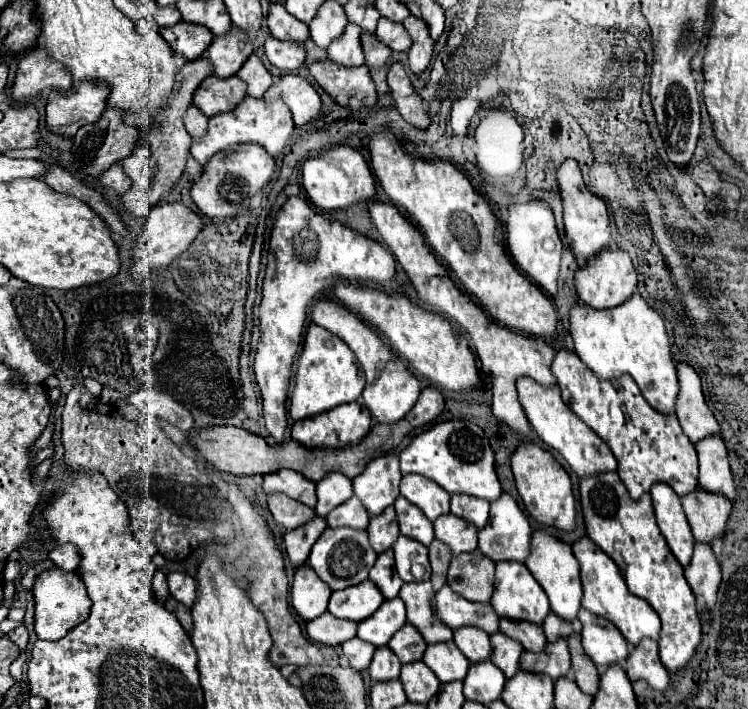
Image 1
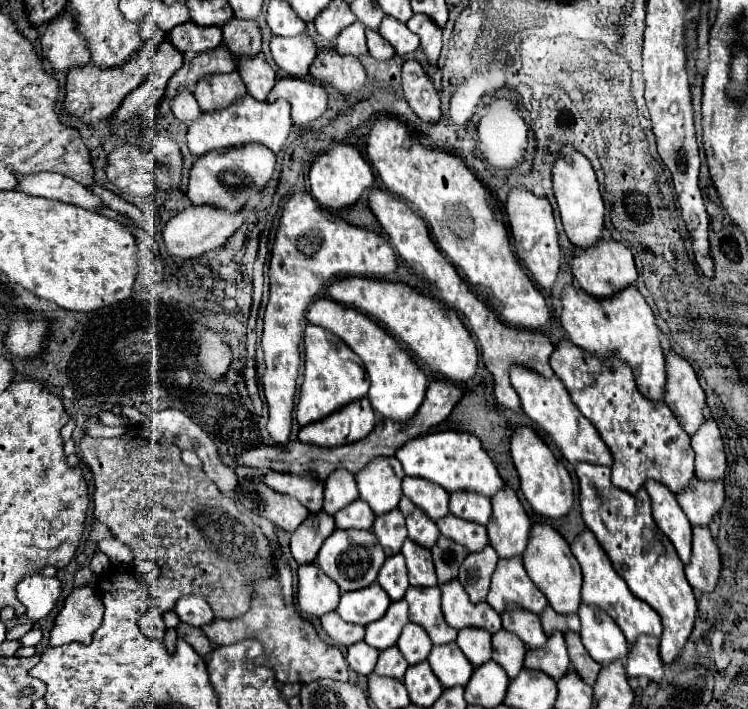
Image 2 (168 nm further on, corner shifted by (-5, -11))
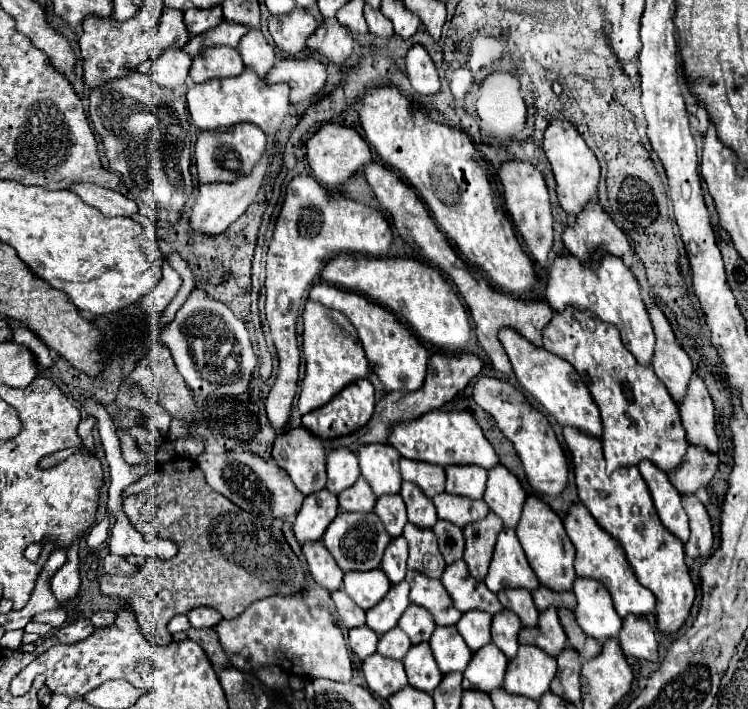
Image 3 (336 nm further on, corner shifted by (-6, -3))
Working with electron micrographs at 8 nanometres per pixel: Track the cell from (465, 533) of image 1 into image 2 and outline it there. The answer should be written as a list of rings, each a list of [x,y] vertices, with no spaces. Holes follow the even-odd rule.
[[[449,513],[447,517],[437,521],[437,527],[441,535],[455,539],[455,543],[467,547],[469,553],[479,553],[487,545],[487,531],[485,527],[479,527],[479,523],[457,519]]]

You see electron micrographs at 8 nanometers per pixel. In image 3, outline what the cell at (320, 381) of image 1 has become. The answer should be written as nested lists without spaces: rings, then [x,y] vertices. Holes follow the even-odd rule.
[[[308,299],[304,305],[302,319],[304,319],[302,351],[304,351],[304,359],[306,359],[306,375],[302,381],[298,407],[300,407],[300,413],[304,415],[308,411],[314,411],[314,409],[326,405],[348,383],[364,379],[370,371],[370,365],[364,355],[356,329],[346,319],[344,313],[340,313],[336,309],[328,309],[322,303]]]

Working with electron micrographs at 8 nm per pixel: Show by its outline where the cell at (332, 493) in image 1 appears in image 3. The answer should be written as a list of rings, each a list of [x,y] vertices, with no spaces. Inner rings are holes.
[[[340,447],[340,451],[328,451],[326,471],[328,471],[326,489],[338,495],[340,491],[352,487],[360,477],[358,455],[354,451],[348,451],[348,447]]]

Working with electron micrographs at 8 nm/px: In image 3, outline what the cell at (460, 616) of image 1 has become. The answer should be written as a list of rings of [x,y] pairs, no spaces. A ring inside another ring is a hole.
[[[464,561],[446,565],[440,581],[448,589],[454,605],[462,613],[466,613],[470,609],[480,609],[490,615],[496,615],[502,611],[496,593],[490,593],[488,587],[484,585],[484,581],[472,579]]]

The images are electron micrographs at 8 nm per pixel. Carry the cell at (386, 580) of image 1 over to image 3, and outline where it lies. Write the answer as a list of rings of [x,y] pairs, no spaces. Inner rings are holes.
[[[396,537],[388,543],[382,557],[382,571],[388,575],[390,583],[400,583],[406,575],[406,559],[408,559],[408,543],[404,537]]]

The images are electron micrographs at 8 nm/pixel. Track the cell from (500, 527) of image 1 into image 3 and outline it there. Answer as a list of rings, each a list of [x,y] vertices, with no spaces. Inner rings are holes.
[[[498,463],[492,467],[492,471],[488,471],[484,501],[490,511],[494,511],[504,521],[506,527],[516,529],[522,515],[522,505],[526,501],[526,491],[522,489],[520,481]]]

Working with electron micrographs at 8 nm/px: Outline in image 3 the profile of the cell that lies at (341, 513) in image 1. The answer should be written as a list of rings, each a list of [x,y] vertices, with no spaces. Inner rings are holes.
[[[360,477],[352,487],[348,487],[346,491],[342,491],[338,495],[340,501],[340,511],[372,511],[374,503],[376,503],[376,495],[374,491],[368,487],[368,481],[364,477]]]

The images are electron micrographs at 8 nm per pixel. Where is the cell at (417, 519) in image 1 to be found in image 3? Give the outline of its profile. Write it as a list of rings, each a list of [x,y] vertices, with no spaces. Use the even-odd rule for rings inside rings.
[[[402,481],[402,491],[400,491],[406,509],[408,509],[408,521],[416,523],[418,527],[432,527],[438,521],[434,503],[428,495],[424,495],[420,491],[420,487],[416,487],[414,483]]]

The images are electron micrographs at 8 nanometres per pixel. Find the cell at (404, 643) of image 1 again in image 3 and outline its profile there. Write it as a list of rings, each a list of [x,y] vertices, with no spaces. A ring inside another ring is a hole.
[[[410,603],[408,609],[404,611],[404,615],[400,617],[398,627],[404,629],[406,635],[410,637],[410,641],[416,645],[416,643],[430,639],[430,635],[436,629],[436,623],[434,623],[430,611],[424,611],[424,607],[416,607],[414,603]]]

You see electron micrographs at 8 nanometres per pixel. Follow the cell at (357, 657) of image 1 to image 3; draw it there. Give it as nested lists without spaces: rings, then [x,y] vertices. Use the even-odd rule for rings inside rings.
[[[368,625],[350,629],[350,649],[360,659],[366,659],[368,655],[372,655],[376,651],[376,645],[378,645],[378,635]]]

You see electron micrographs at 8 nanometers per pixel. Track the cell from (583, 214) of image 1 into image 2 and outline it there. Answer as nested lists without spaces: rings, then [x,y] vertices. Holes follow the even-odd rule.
[[[563,147],[559,159],[553,165],[553,191],[569,241],[579,249],[589,249],[599,243],[605,231],[605,203],[601,199],[591,163],[571,147]]]

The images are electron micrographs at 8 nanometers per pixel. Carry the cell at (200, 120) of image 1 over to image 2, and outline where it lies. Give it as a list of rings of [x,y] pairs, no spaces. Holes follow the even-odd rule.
[[[183,89],[183,91],[171,101],[171,111],[173,111],[173,115],[175,115],[179,121],[183,121],[185,125],[189,125],[191,121],[195,121],[195,119],[201,115],[201,109],[199,109],[193,93],[187,91],[187,89]]]

